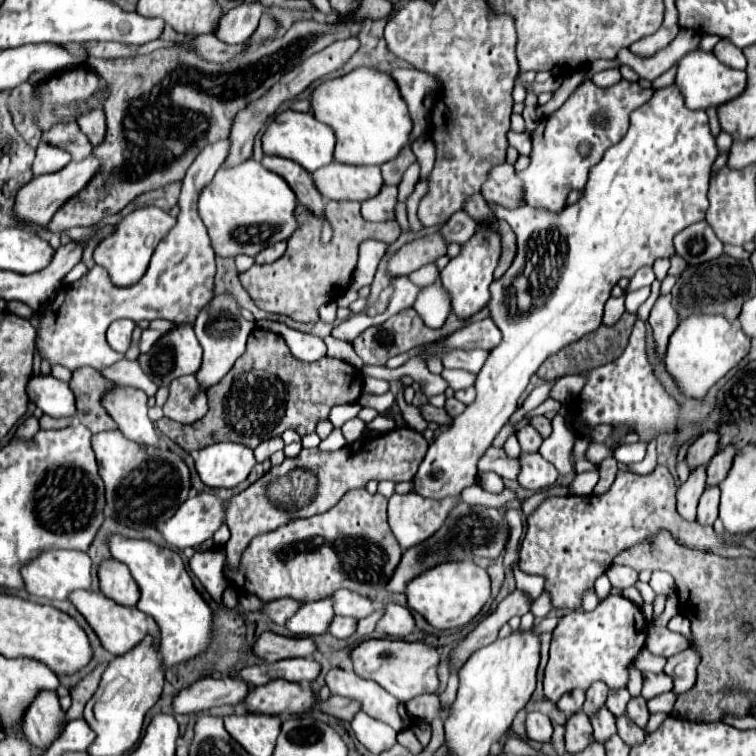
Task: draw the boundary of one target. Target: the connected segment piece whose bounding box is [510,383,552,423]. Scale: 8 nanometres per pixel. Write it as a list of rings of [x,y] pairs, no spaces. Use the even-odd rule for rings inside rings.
[[[544,383],[544,385],[536,387],[536,389],[526,397],[524,405],[522,405],[522,407],[518,407],[518,411],[512,415],[510,423],[518,423],[518,421],[528,413],[528,411],[532,411],[532,409],[534,409],[534,407],[538,407],[542,401],[546,401],[546,399],[548,399],[550,389],[552,389],[552,383]]]

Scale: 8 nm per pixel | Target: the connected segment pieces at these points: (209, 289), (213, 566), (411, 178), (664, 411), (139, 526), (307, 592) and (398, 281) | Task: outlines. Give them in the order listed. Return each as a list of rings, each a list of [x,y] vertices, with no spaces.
[[[218,141],[200,151],[196,161],[190,165],[184,181],[182,181],[182,193],[178,199],[180,213],[174,229],[158,243],[150,267],[144,273],[144,277],[132,285],[132,287],[116,287],[104,267],[94,267],[84,275],[82,279],[64,285],[54,301],[44,309],[36,347],[42,357],[46,357],[52,365],[60,363],[68,367],[70,371],[80,367],[94,367],[94,369],[106,369],[120,361],[124,355],[110,349],[106,343],[106,329],[116,319],[168,319],[176,325],[192,323],[196,315],[212,301],[214,297],[214,275],[216,275],[216,263],[214,263],[214,251],[208,241],[208,233],[204,229],[204,223],[200,221],[196,203],[198,197],[214,177],[214,173],[220,169],[224,157],[228,155],[230,141]]]
[[[218,549],[206,553],[194,553],[194,557],[190,559],[190,569],[202,581],[202,585],[216,603],[222,603],[222,591],[226,589],[224,561],[226,561],[224,553]]]
[[[412,163],[412,165],[406,169],[406,173],[404,173],[404,177],[402,177],[402,183],[398,185],[398,191],[400,191],[398,199],[400,199],[400,201],[406,201],[408,193],[412,193],[412,189],[414,189],[418,177],[420,177],[420,165],[418,165],[418,163]]]
[[[636,321],[630,343],[624,349],[624,353],[616,359],[610,361],[598,369],[586,371],[588,383],[582,389],[580,397],[584,399],[582,405],[574,401],[572,411],[580,413],[580,417],[588,425],[598,425],[598,423],[634,423],[636,431],[640,435],[640,441],[648,443],[654,439],[658,433],[670,433],[674,431],[674,423],[678,417],[678,403],[664,391],[660,381],[654,377],[652,367],[646,357],[646,323]]]
[[[118,429],[92,435],[92,449],[98,457],[100,477],[106,487],[106,505],[112,509],[112,517],[124,527],[136,531],[160,527],[188,499],[190,471],[174,451],[134,443]]]
[[[366,489],[348,491],[338,501],[338,505],[328,509],[326,513],[308,519],[292,519],[270,533],[254,537],[254,541],[242,555],[240,567],[236,571],[226,571],[226,575],[240,591],[252,591],[264,601],[276,601],[282,597],[294,597],[300,601],[318,601],[334,595],[334,591],[338,589],[350,589],[354,593],[374,597],[380,591],[384,591],[388,579],[392,577],[402,557],[402,549],[388,527],[386,505],[388,499],[382,497],[380,493],[370,495]]]
[[[396,277],[394,283],[392,283],[392,287],[394,287],[394,291],[392,291],[388,309],[382,315],[376,315],[376,321],[378,323],[384,323],[390,315],[396,315],[402,309],[412,307],[414,301],[416,301],[416,295],[420,291],[420,287],[416,287],[408,277]]]

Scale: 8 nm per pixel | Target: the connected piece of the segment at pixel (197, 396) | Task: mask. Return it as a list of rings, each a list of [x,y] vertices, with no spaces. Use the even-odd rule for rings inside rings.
[[[194,375],[178,377],[176,381],[170,383],[168,389],[170,395],[164,403],[164,415],[168,419],[174,419],[182,425],[192,425],[206,415],[208,411],[206,393],[200,391]]]

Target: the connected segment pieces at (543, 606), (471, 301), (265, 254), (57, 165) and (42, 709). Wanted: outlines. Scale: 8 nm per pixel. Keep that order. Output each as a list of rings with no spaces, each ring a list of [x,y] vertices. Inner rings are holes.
[[[542,593],[542,595],[532,603],[530,613],[532,613],[536,619],[542,619],[542,617],[546,617],[546,615],[550,613],[550,609],[552,609],[550,597],[548,597],[548,593]]]
[[[478,225],[476,233],[468,243],[462,245],[462,251],[458,257],[450,259],[450,263],[442,269],[440,281],[444,289],[450,293],[452,299],[452,313],[456,317],[466,317],[466,321],[476,315],[480,309],[484,309],[490,301],[490,283],[492,283],[492,273],[496,269],[500,257],[500,235],[496,225]]]
[[[276,243],[276,245],[260,251],[260,253],[254,257],[254,261],[256,261],[258,265],[266,265],[266,263],[272,263],[272,261],[280,259],[280,257],[284,255],[284,251],[286,251],[286,243]]]
[[[40,143],[36,151],[36,159],[32,165],[34,175],[44,175],[44,173],[54,173],[60,171],[64,165],[70,163],[70,155],[64,153],[62,149],[56,149],[54,145]]]
[[[54,691],[38,693],[24,717],[24,733],[36,749],[48,749],[64,731],[66,715]]]

